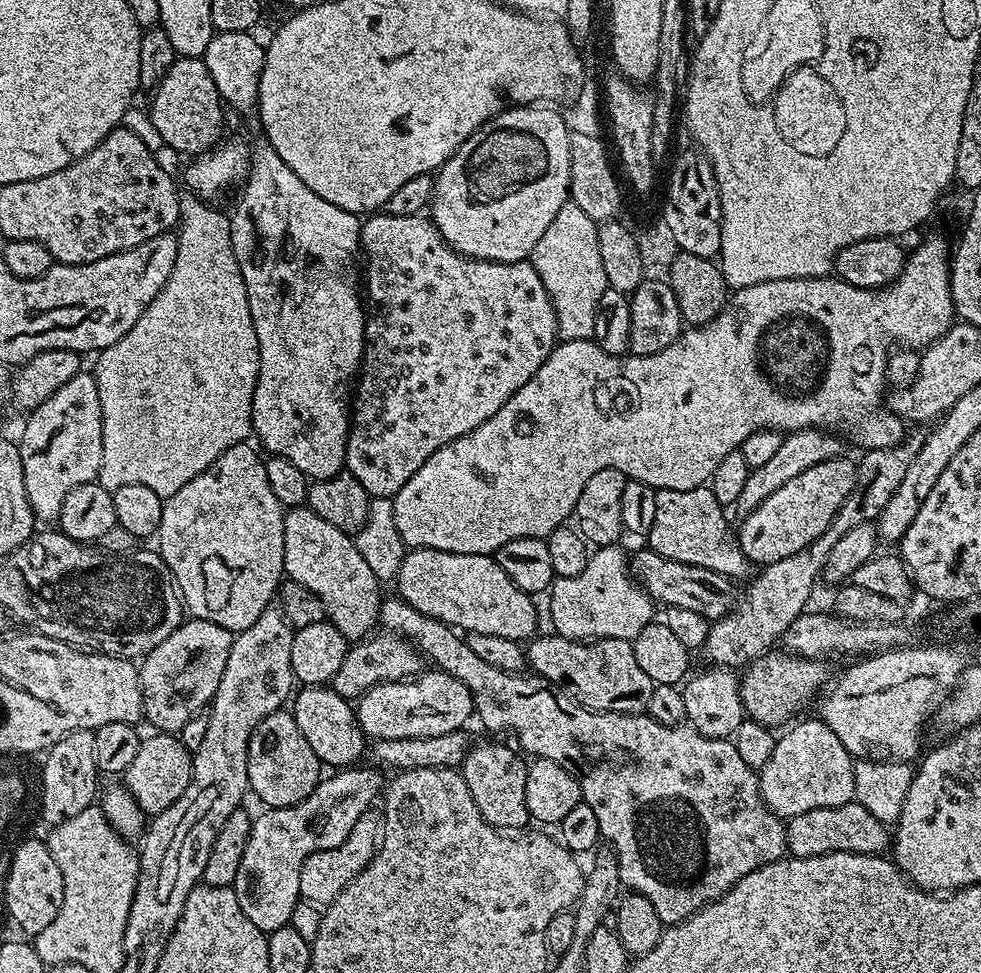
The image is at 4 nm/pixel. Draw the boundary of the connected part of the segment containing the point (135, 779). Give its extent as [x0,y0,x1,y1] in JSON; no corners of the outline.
[122,731,193,818]

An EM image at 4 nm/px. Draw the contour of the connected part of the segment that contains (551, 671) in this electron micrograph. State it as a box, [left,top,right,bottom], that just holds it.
[526,634,654,716]

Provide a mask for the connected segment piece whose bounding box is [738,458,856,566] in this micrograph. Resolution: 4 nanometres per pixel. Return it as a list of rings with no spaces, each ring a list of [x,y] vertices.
[[[848,458],[818,462],[818,466],[810,466],[798,478],[790,478],[786,486],[774,490],[770,498],[766,498],[749,516],[743,517],[744,524],[738,531],[740,549],[744,552],[749,562],[756,566],[773,564],[782,558],[790,558],[790,554],[798,554],[834,518],[834,514],[846,502],[846,494],[854,490],[854,478],[856,477],[856,464],[848,461]]]

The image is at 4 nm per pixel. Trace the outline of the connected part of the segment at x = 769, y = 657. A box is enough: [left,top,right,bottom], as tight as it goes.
[740,650,829,726]

